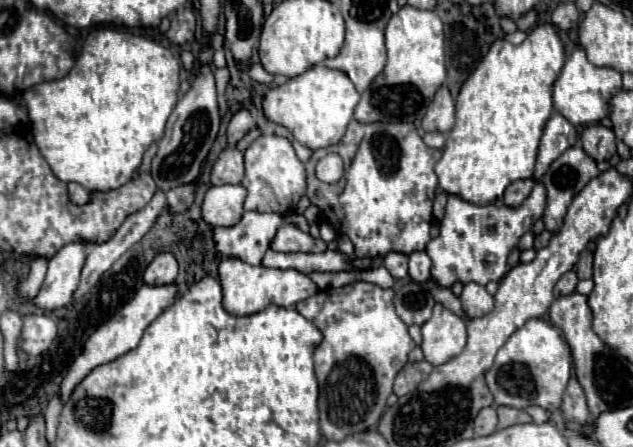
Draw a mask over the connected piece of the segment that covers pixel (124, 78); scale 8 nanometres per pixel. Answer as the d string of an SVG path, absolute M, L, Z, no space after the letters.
M96 28L84 40L82 54L68 76L32 86L23 91L22 98L28 108L34 142L52 172L62 182L78 182L90 192L108 192L124 186L140 166L146 148L162 138L166 120L178 102L178 88L180 62L168 48L132 32Z

